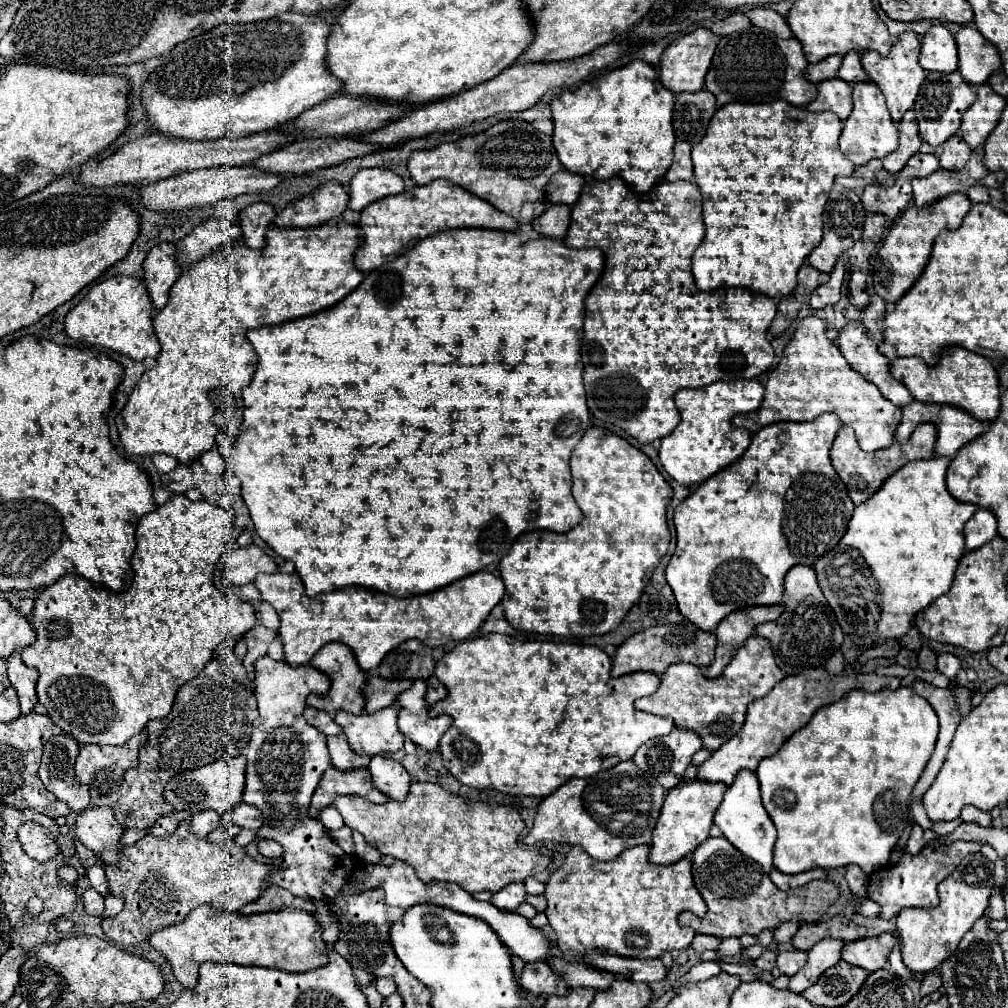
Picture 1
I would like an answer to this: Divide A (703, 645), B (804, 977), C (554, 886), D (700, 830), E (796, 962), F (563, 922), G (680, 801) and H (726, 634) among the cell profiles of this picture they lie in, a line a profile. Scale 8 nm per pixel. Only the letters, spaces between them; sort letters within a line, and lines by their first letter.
A
B
C F
D G
E
H

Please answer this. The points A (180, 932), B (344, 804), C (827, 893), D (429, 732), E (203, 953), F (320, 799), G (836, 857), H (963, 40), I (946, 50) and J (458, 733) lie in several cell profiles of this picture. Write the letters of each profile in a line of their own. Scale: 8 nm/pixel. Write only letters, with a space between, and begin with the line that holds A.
A E
B
C
D
F
G
H
I
J

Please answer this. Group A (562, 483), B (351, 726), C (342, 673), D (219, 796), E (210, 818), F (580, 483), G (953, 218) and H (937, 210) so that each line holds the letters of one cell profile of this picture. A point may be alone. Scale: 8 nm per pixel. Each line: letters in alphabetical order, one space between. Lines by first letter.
A
B
C
D
E
F
G H

